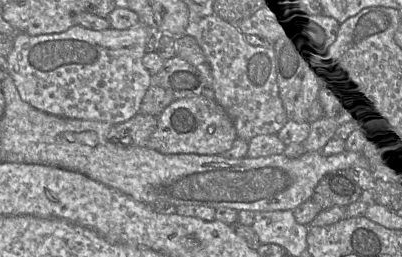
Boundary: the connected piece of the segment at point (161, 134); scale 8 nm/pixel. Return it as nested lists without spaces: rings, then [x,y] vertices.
[[[203,95],[174,100],[158,116],[156,130],[146,146],[162,154],[221,155],[237,138],[234,124],[225,110]]]

